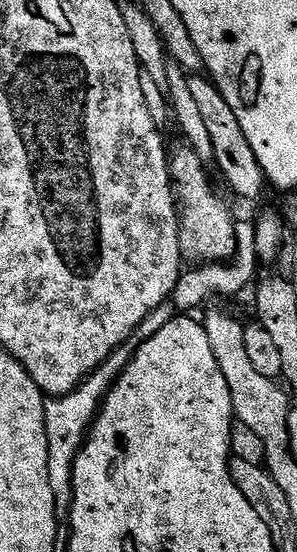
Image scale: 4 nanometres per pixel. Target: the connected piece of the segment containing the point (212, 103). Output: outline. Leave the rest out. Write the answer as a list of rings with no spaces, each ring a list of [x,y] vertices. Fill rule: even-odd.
[[[189,77],[189,89],[193,91],[193,97],[195,97],[205,123],[205,129],[209,131],[209,137],[213,139],[214,159],[216,164],[221,166],[228,186],[233,193],[240,194],[243,198],[261,197],[263,186],[265,187],[263,169],[257,156],[253,156],[253,148],[249,145],[249,139],[245,137],[245,131],[237,121],[237,116],[233,116],[233,108],[229,108],[229,104],[225,104],[225,96],[221,96],[221,92],[215,87],[215,83],[211,81],[210,77]]]

